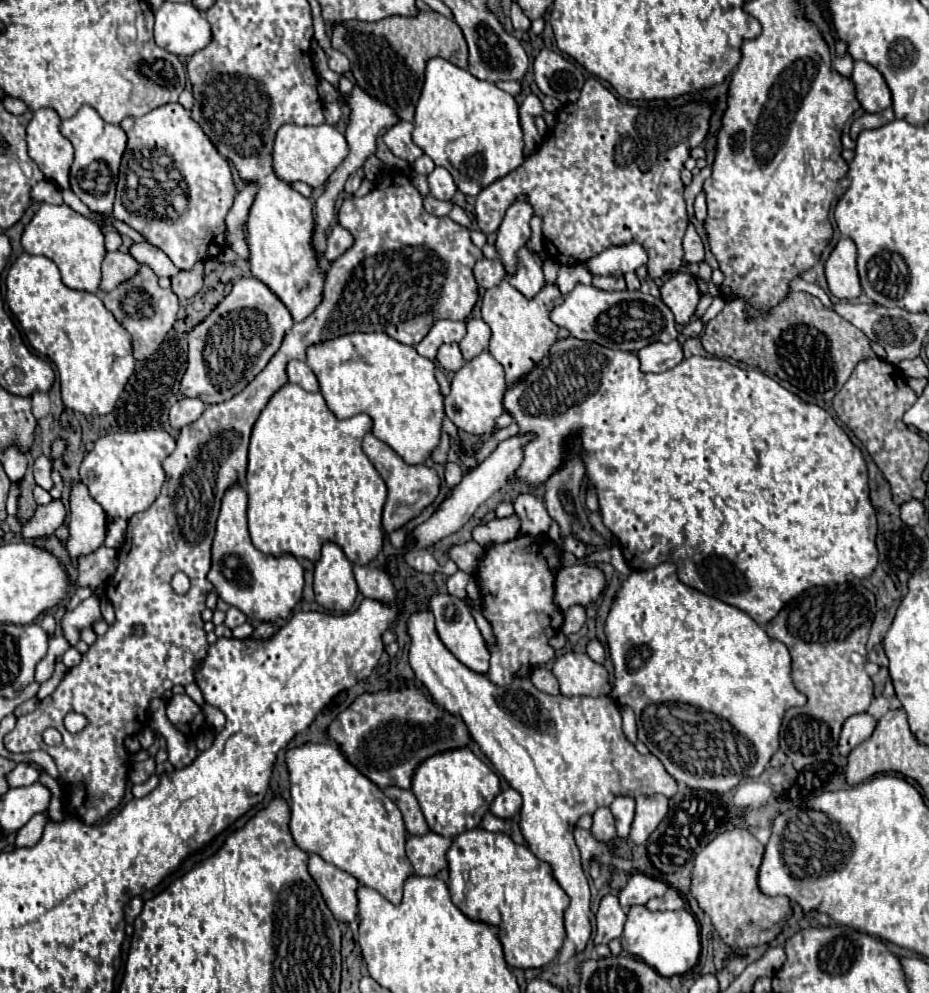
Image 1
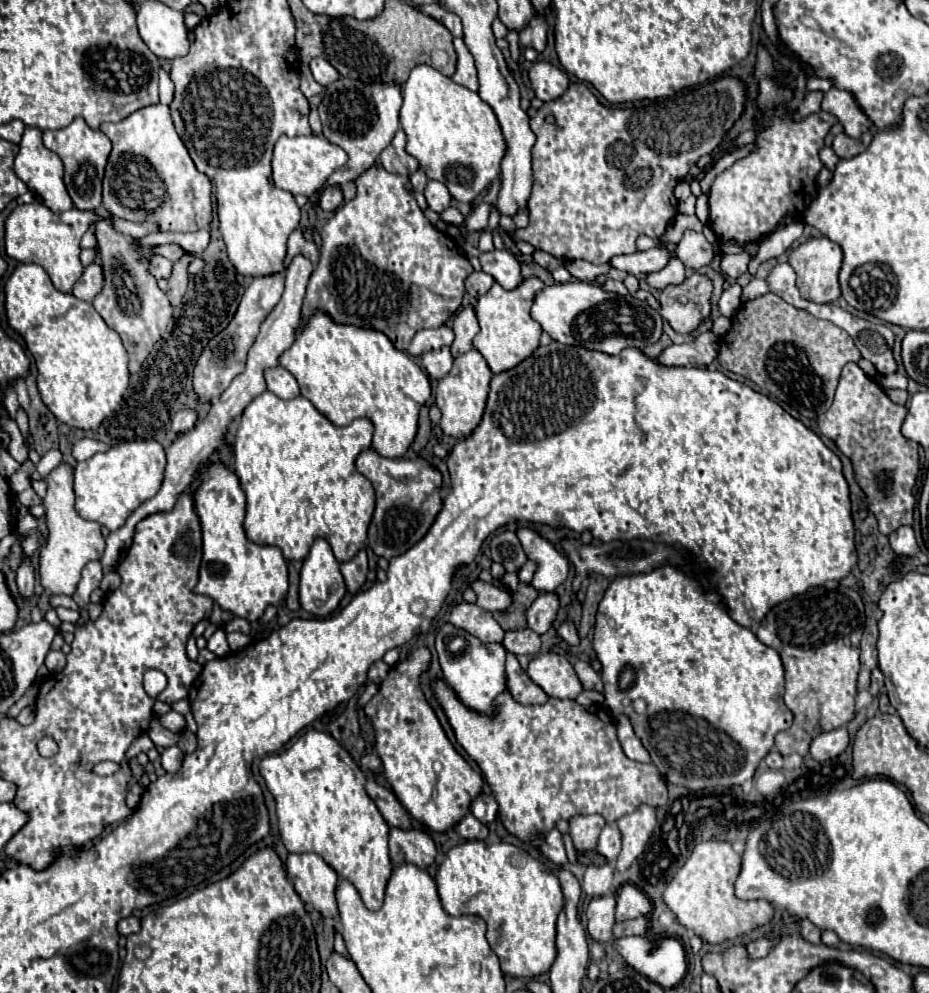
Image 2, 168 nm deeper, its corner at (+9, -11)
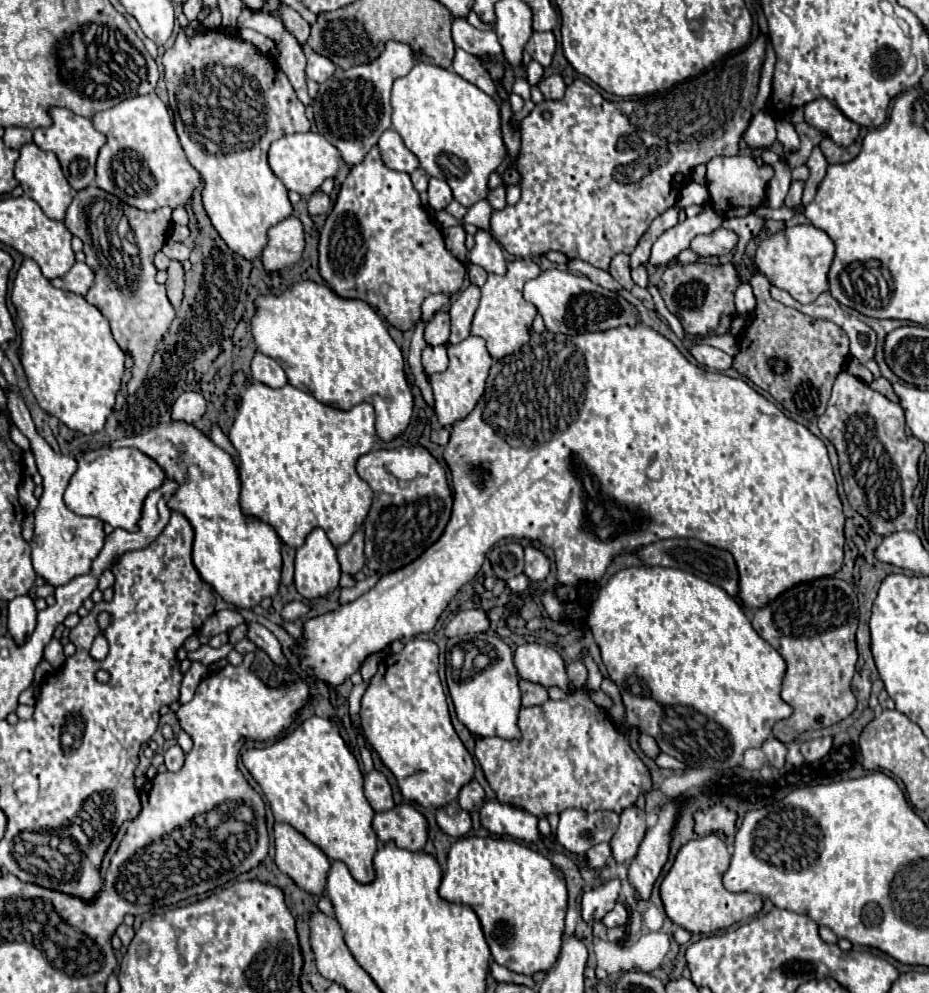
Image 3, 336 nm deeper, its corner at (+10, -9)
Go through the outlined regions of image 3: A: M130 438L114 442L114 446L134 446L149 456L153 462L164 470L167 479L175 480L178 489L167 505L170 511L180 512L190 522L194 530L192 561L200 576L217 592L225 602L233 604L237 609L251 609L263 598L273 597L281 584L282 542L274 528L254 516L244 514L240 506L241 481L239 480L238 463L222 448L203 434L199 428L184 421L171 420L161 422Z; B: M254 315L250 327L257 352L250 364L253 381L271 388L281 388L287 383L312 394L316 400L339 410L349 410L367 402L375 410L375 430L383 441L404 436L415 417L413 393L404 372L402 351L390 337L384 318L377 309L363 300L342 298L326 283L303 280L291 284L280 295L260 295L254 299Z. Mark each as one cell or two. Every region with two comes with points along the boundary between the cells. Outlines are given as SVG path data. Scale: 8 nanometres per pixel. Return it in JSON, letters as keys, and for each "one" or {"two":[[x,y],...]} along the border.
{"A":"one","B":{"two":[[257,352],[269,355],[281,367],[288,382]]}}

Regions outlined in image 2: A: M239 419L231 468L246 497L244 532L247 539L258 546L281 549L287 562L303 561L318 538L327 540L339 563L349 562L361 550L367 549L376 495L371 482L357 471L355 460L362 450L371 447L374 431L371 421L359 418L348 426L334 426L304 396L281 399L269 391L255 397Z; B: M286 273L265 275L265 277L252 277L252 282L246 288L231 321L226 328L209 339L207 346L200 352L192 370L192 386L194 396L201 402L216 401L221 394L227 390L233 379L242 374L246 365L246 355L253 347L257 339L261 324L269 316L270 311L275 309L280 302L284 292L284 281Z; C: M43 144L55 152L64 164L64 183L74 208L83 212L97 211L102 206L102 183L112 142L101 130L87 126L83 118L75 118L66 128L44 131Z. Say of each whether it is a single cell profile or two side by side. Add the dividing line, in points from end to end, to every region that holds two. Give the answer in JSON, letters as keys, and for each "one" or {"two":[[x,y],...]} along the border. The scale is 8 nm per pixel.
{"A":"one","B":"one","C":"one"}

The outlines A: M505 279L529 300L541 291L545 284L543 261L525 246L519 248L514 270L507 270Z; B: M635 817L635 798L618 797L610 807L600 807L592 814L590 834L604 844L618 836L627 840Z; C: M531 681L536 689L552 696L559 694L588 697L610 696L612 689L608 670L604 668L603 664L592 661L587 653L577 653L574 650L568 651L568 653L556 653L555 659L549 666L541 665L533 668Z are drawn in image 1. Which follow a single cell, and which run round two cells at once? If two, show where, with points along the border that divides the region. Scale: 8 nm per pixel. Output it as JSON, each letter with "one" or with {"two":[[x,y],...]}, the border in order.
{"A":"one","B":{"two":[[609,807],[614,819],[614,830],[617,835]]},"C":{"two":[[549,666],[551,674],[557,680],[561,693]]}}

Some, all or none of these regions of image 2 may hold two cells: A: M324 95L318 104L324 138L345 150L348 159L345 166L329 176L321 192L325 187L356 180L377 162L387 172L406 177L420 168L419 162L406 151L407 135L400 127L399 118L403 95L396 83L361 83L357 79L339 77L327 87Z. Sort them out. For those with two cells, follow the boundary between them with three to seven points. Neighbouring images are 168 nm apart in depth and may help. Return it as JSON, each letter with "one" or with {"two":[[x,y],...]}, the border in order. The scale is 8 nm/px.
{"A":{"two":[[400,128],[393,135],[389,144],[378,155],[378,161]]}}

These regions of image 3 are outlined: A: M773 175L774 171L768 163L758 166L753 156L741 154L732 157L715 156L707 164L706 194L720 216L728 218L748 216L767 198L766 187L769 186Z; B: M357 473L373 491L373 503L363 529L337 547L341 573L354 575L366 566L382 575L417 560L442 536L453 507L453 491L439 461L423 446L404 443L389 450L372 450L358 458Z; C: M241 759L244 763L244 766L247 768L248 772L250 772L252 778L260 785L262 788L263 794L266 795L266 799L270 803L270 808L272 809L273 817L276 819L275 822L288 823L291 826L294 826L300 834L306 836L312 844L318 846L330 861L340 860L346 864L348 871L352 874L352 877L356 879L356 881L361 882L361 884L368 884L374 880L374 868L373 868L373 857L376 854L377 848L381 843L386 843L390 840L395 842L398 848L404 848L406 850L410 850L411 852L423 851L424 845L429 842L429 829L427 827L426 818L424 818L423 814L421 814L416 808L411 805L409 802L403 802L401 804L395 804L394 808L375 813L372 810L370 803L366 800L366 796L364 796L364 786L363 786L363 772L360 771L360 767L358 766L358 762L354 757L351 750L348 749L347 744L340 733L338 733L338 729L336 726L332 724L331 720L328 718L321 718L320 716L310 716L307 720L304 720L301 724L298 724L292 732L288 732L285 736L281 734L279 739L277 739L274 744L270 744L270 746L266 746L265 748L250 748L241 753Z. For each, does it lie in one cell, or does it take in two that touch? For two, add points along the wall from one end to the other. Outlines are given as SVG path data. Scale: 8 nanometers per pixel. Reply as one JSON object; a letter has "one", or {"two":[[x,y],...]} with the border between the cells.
{"A":"one","B":{"two":[[363,529],[363,555],[365,563]]},"C":{"two":[[375,813],[371,819],[371,827],[380,843]]}}

